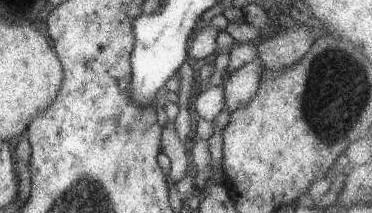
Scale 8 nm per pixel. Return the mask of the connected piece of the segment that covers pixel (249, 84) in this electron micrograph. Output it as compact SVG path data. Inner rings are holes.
M257 60L235 69L223 83L223 110L229 115L244 105L257 90L261 76L261 65Z

